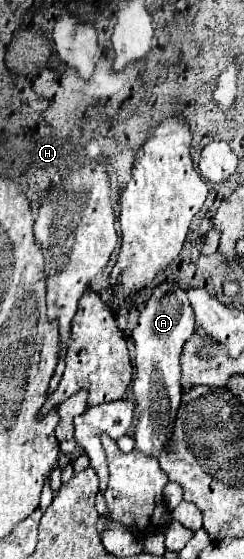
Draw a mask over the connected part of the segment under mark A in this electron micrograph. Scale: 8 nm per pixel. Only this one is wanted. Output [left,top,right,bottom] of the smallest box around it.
[133,283,195,457]

